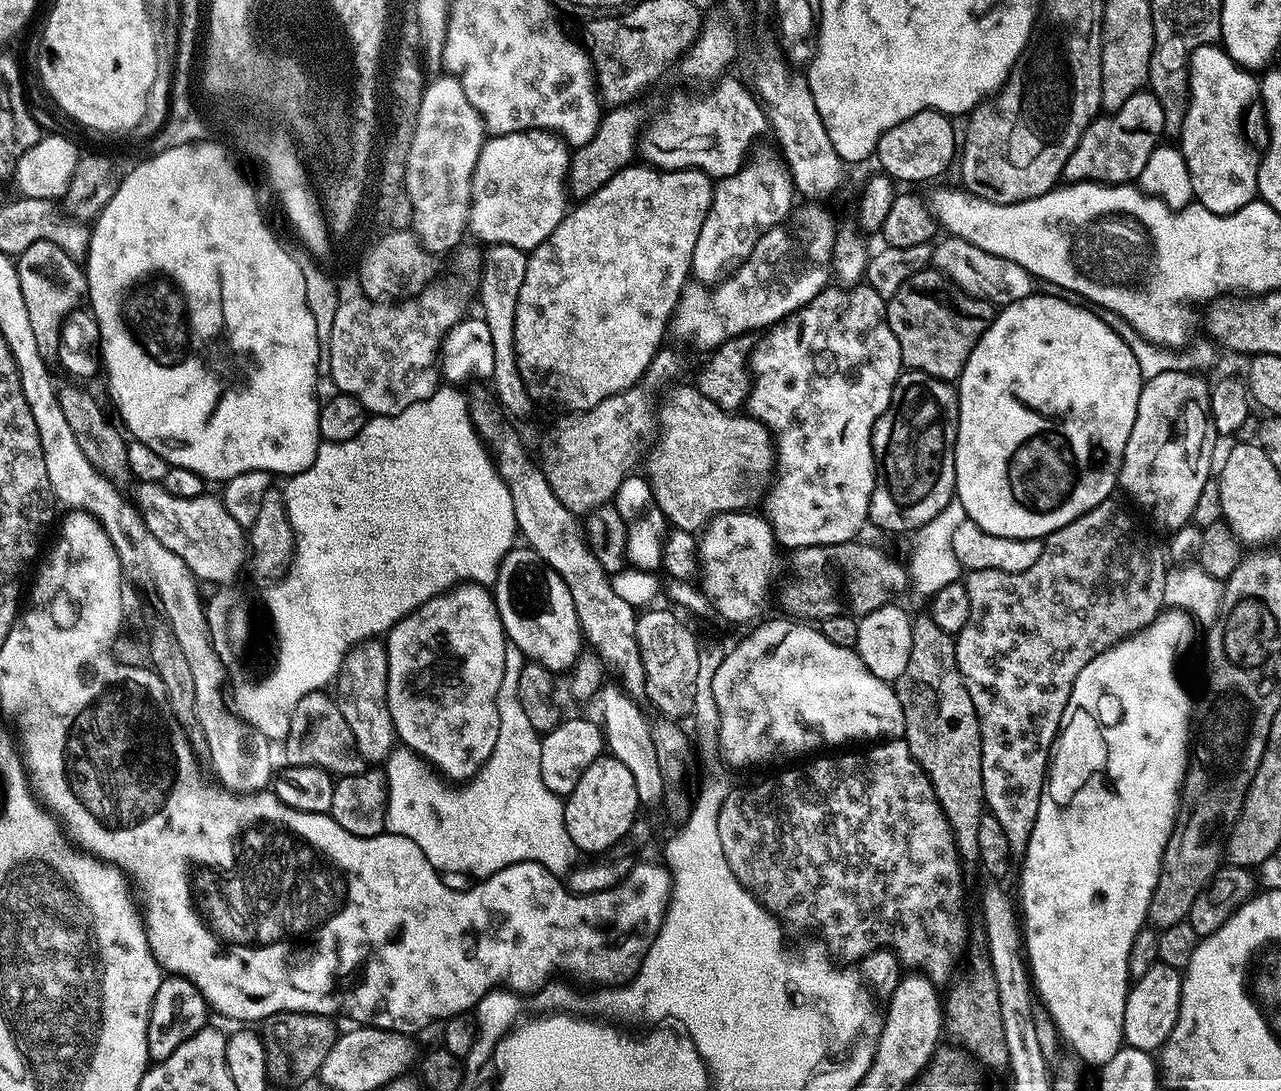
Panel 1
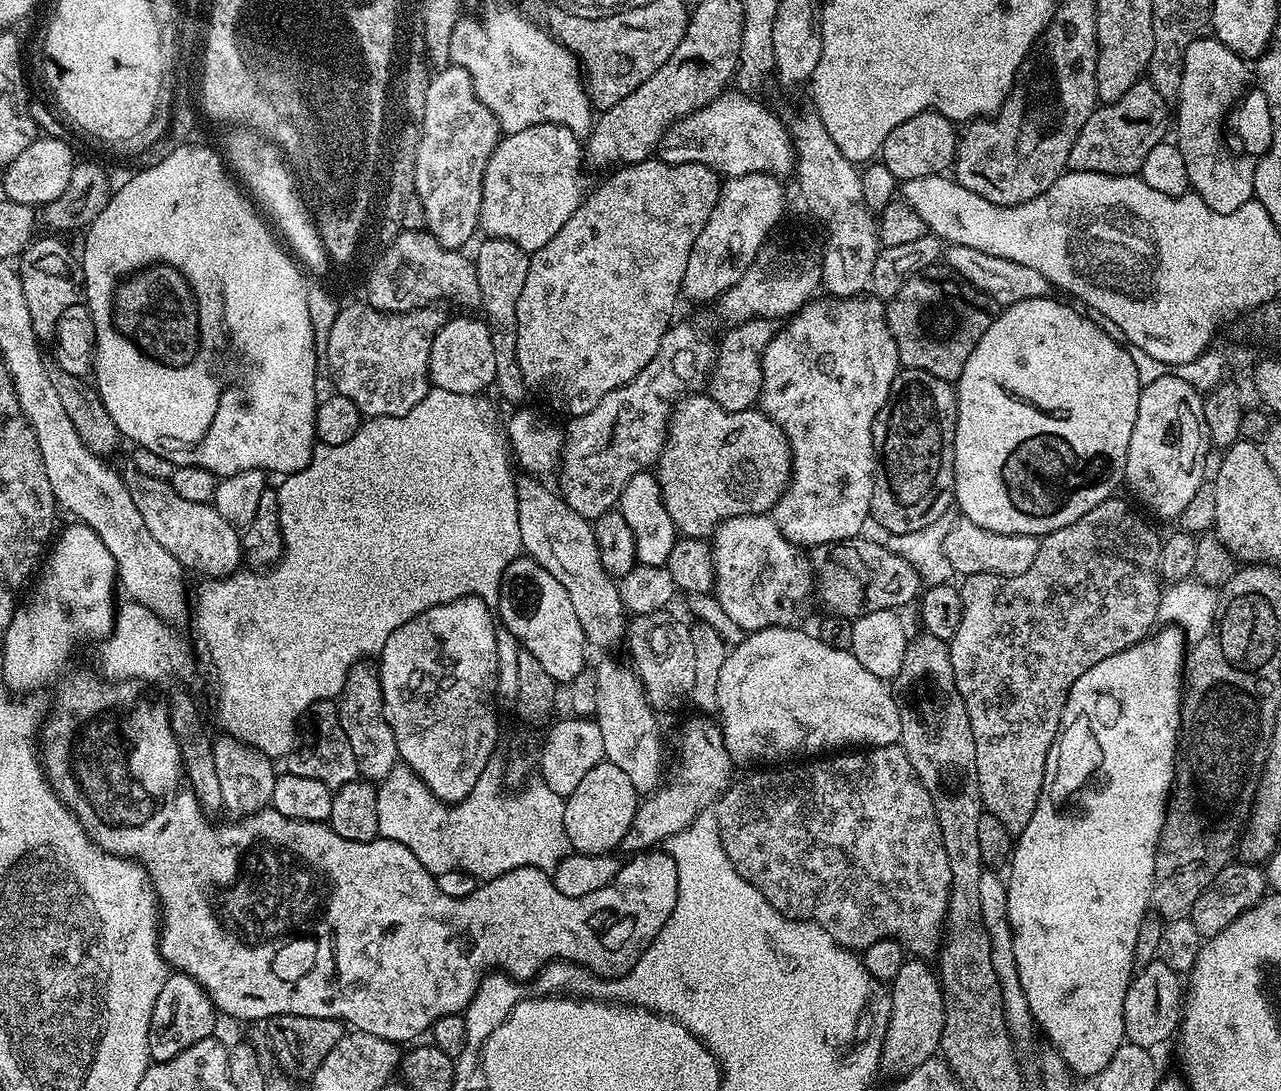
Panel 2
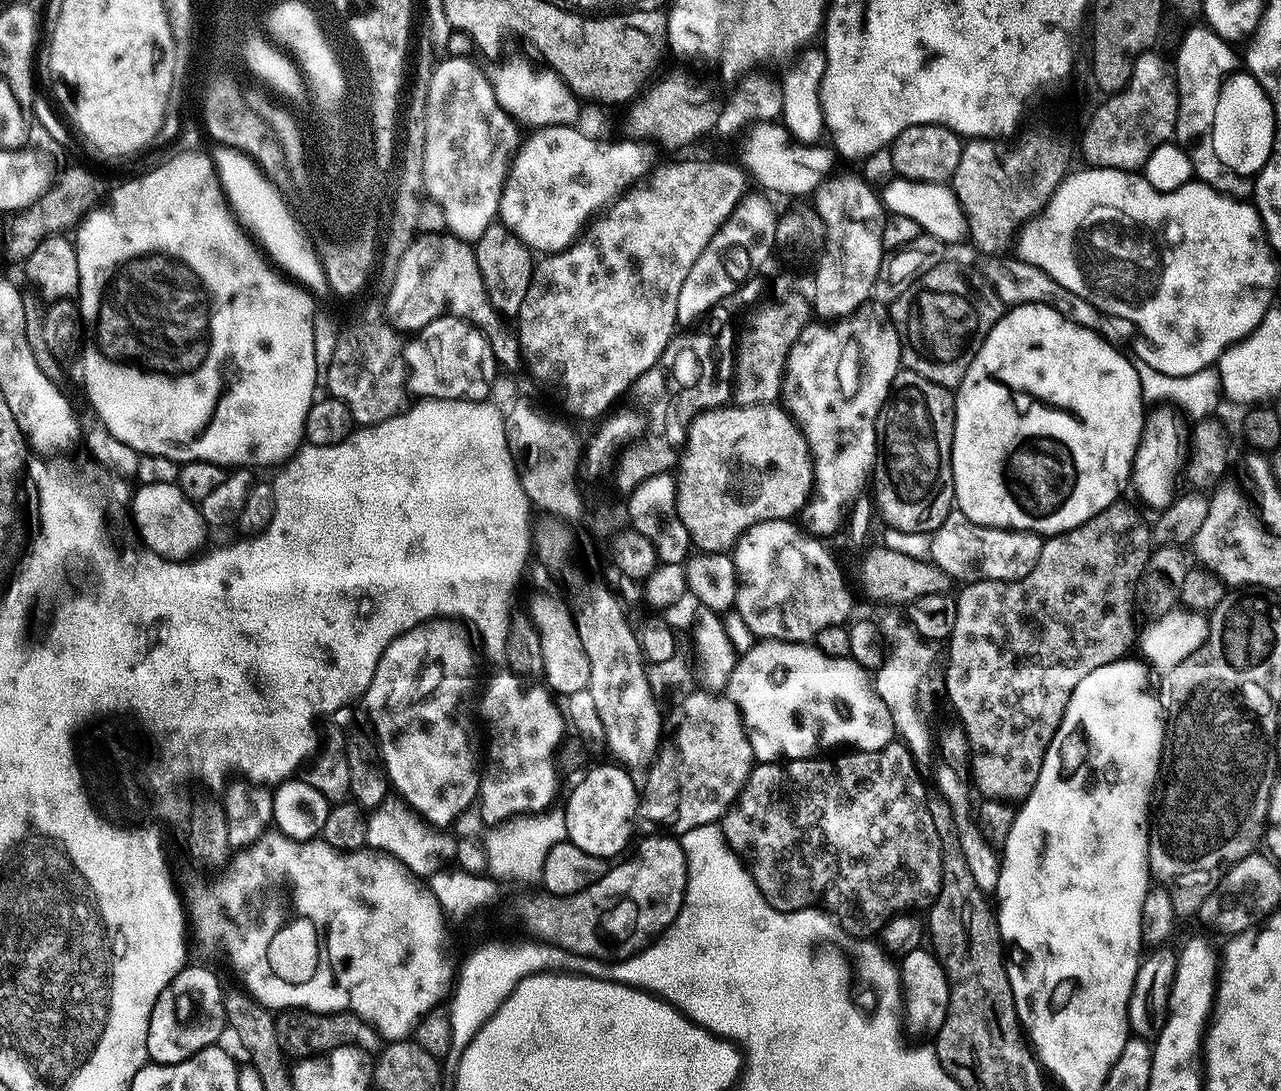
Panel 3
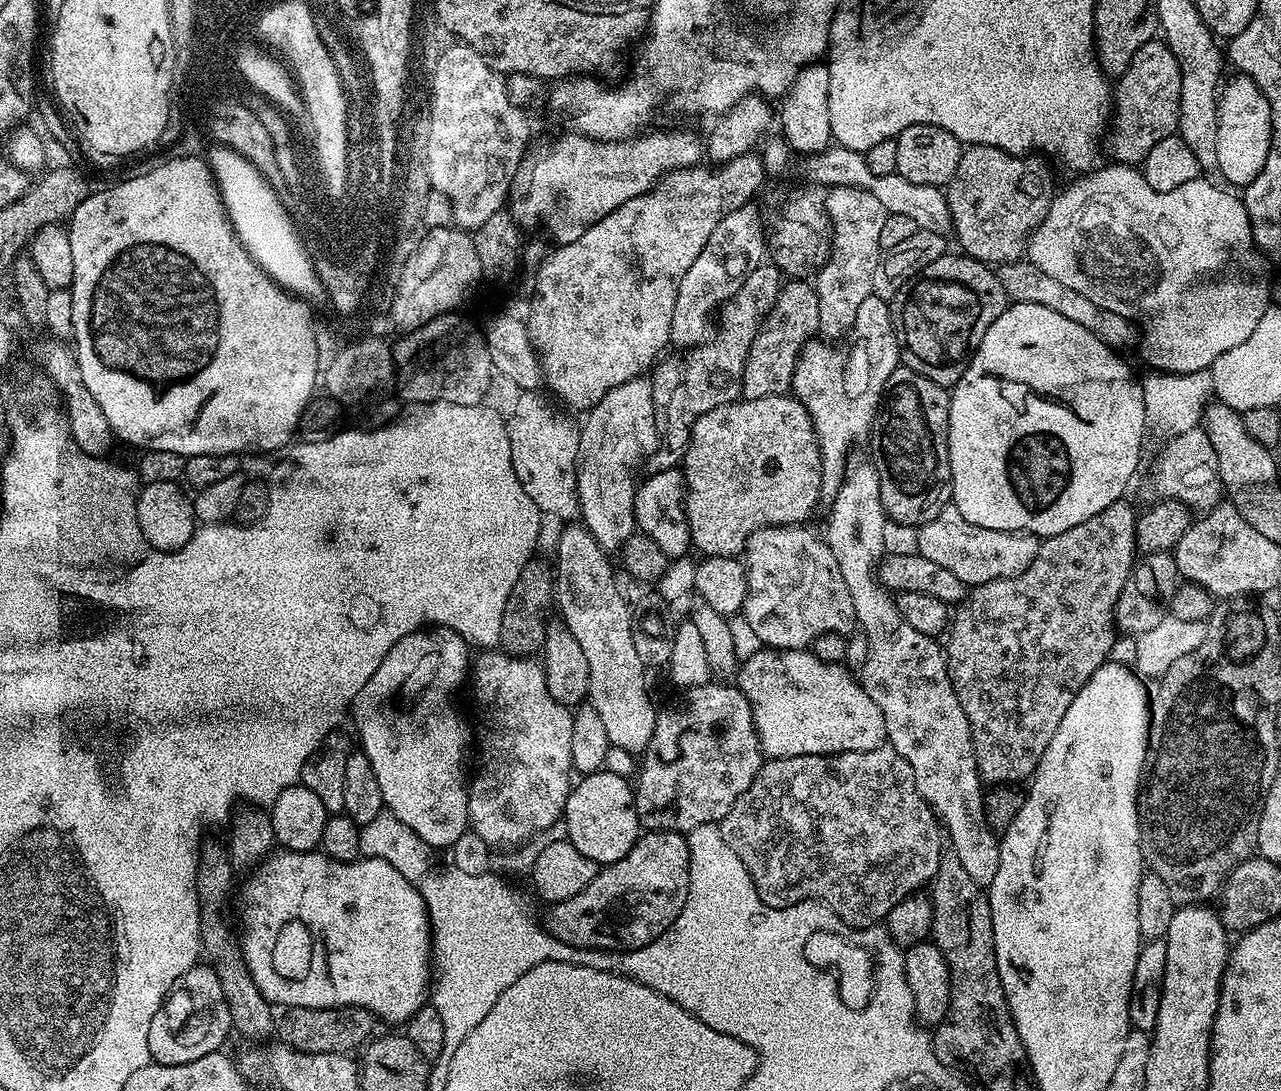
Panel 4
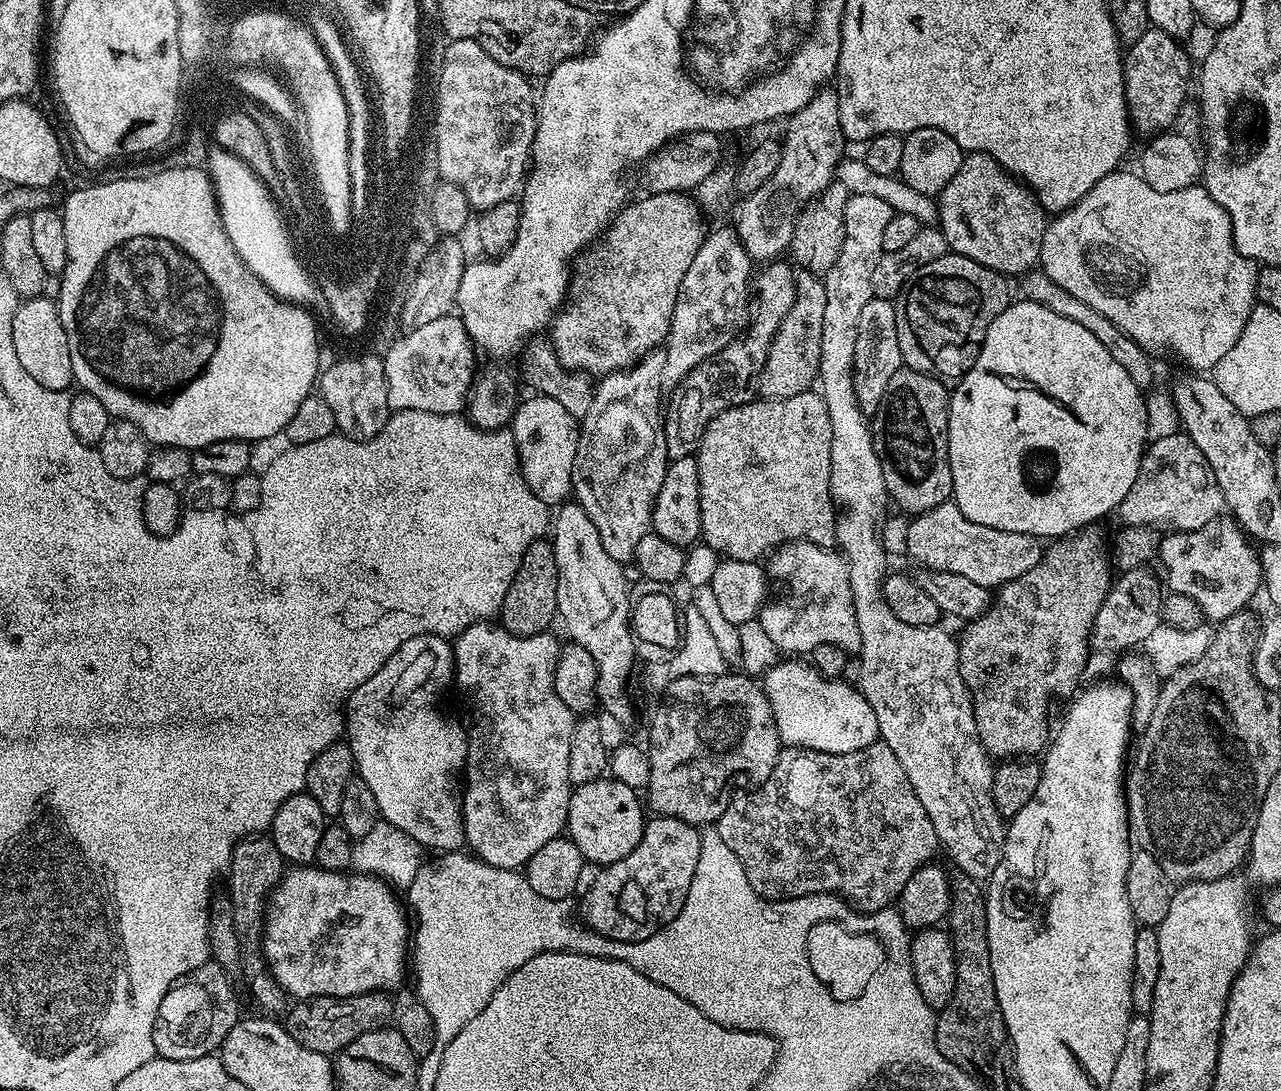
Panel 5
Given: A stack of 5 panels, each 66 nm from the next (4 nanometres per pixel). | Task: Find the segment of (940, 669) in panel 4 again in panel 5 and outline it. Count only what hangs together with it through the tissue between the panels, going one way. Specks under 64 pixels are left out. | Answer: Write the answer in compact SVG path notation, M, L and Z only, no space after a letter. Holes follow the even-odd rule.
M860 616L858 630L862 634L862 642L858 653L858 659L860 659L858 687L860 693L866 698L866 702L870 702L870 706L878 718L879 739L886 746L890 746L890 750L894 750L898 762L902 762L902 770L906 770L906 778L910 778L910 786L914 786L914 794L918 794L918 802L922 802L926 814L930 814L930 822L934 822L936 839L942 845L943 851L944 848L948 851L949 858L960 867L959 871L963 875L974 881L984 882L991 878L994 870L998 870L998 862L1004 846L1006 820L1005 817L998 814L998 810L994 806L994 798L992 797L994 760L988 755L988 751L985 750L980 741L978 726L974 718L972 693L968 691L960 669L960 646L957 637L951 636L948 632L943 632L942 629L943 627L940 626L906 626L906 622L901 622L899 618L894 618L894 616Z

